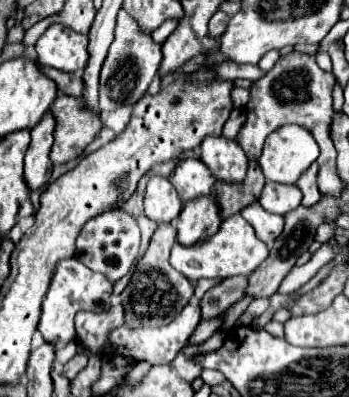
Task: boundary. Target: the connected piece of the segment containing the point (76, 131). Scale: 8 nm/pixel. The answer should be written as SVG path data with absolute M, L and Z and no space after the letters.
M58 96L48 112L56 120L54 144L50 150L50 158L56 164L66 164L76 158L102 130L98 114L84 110L80 98Z

